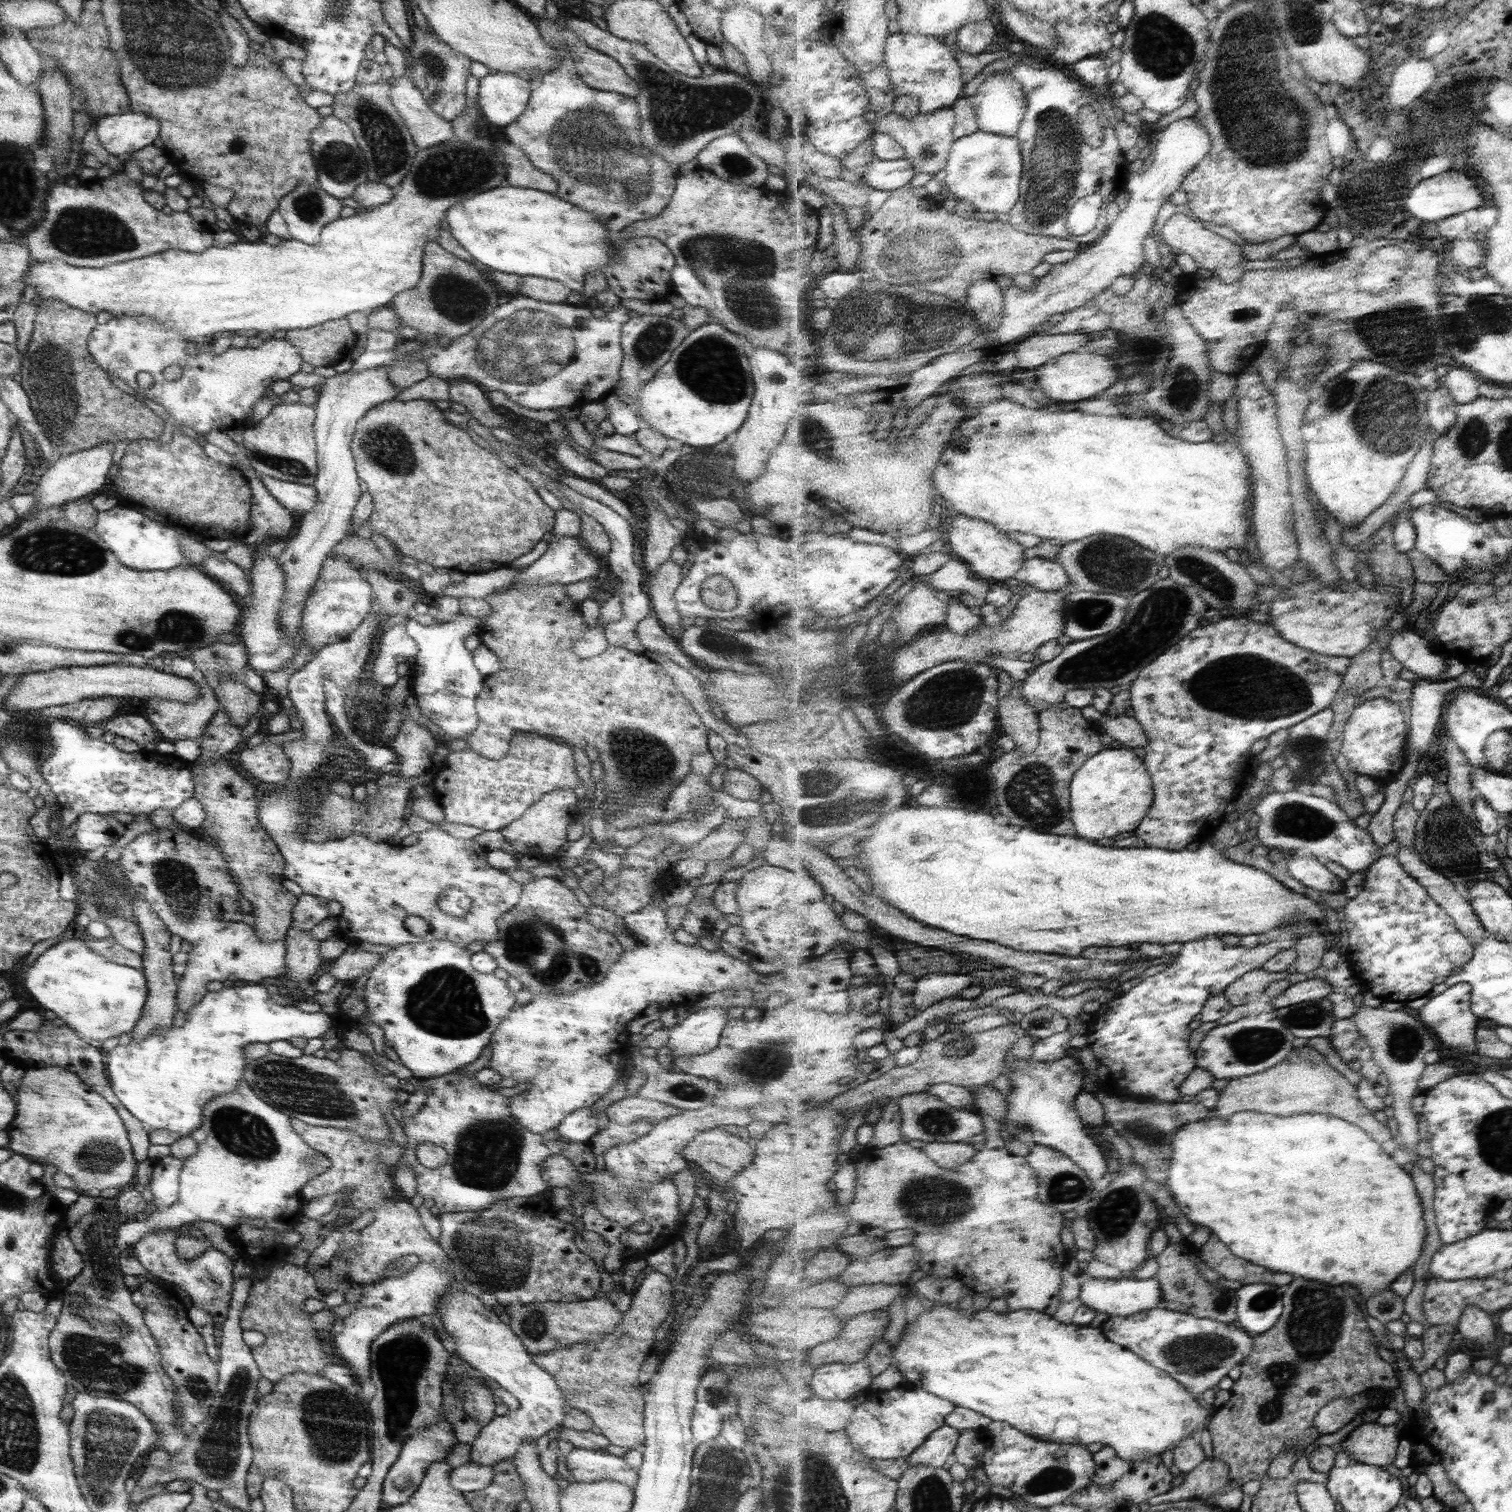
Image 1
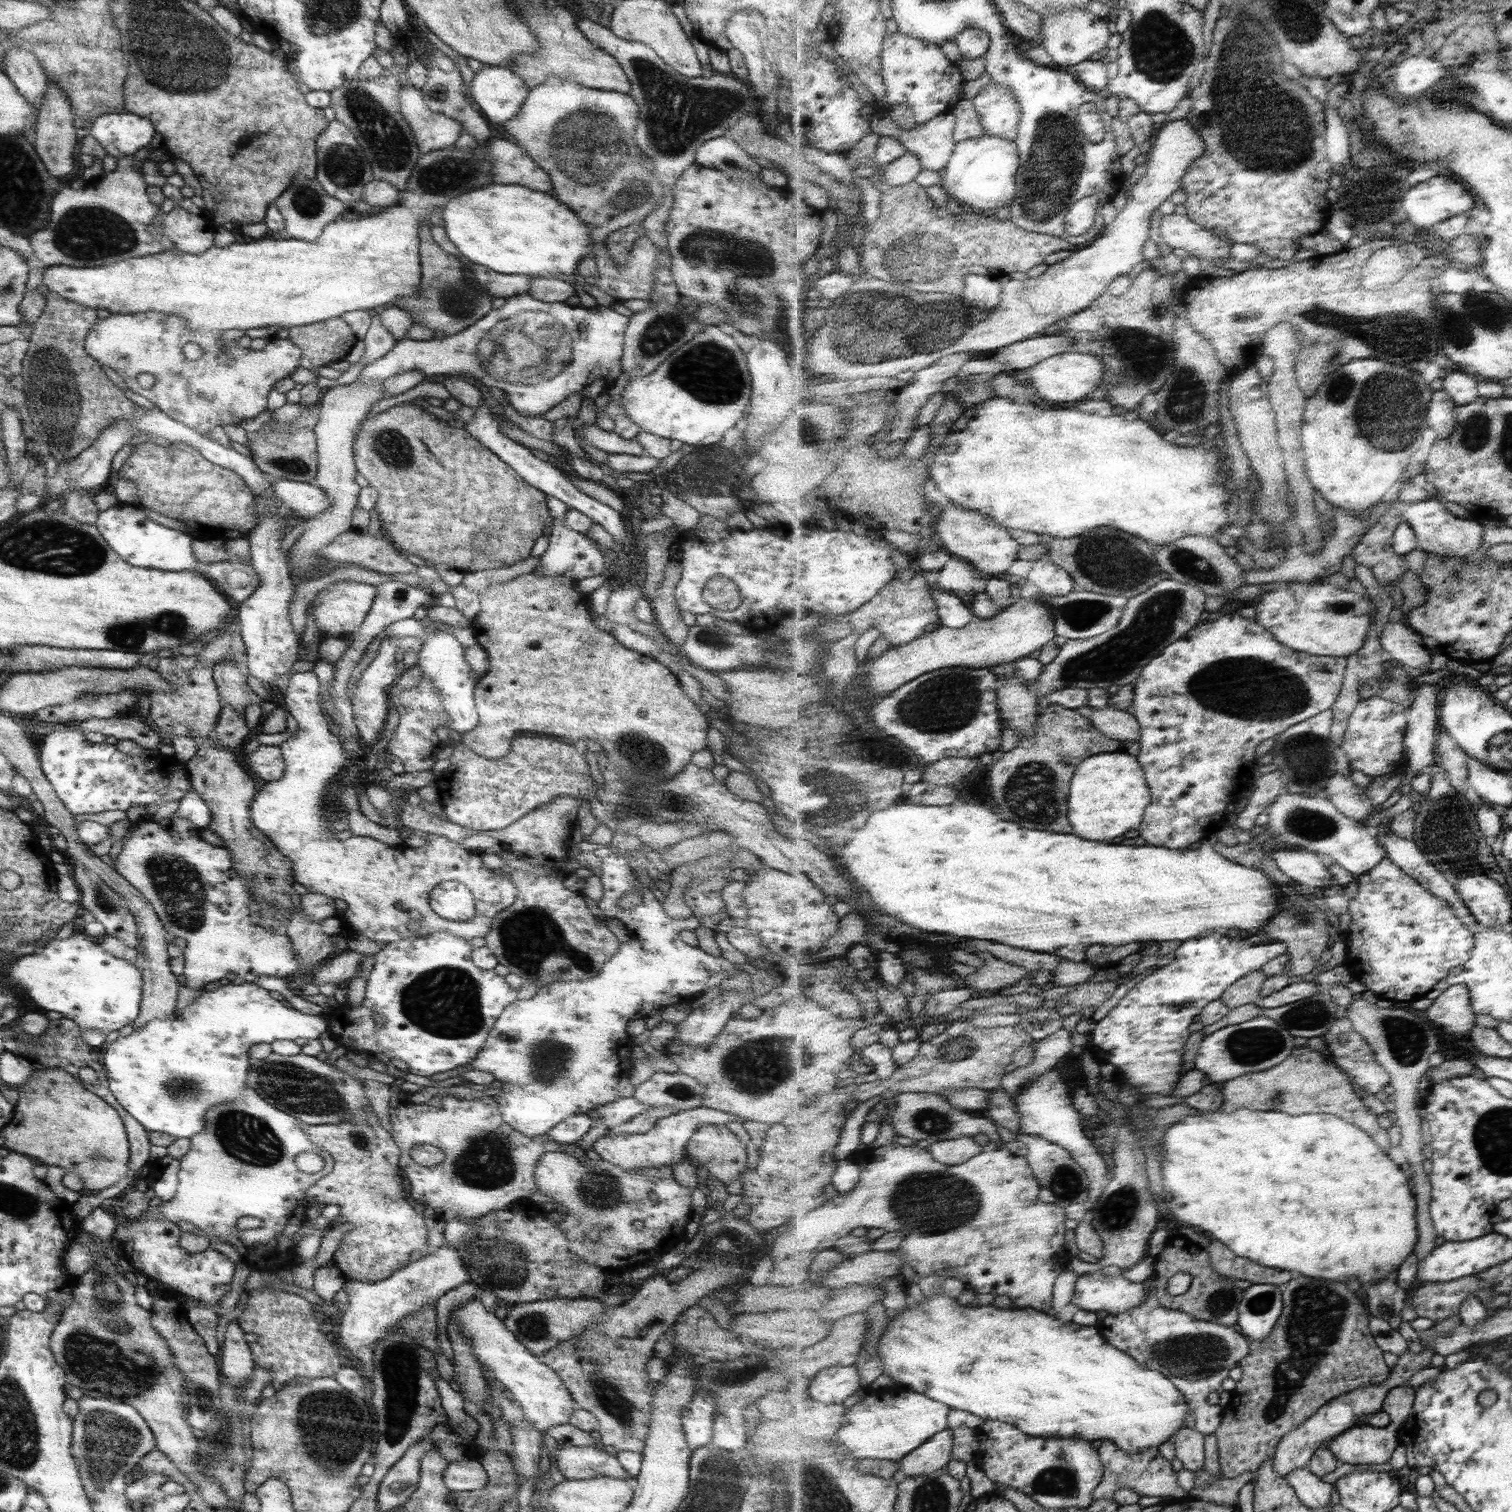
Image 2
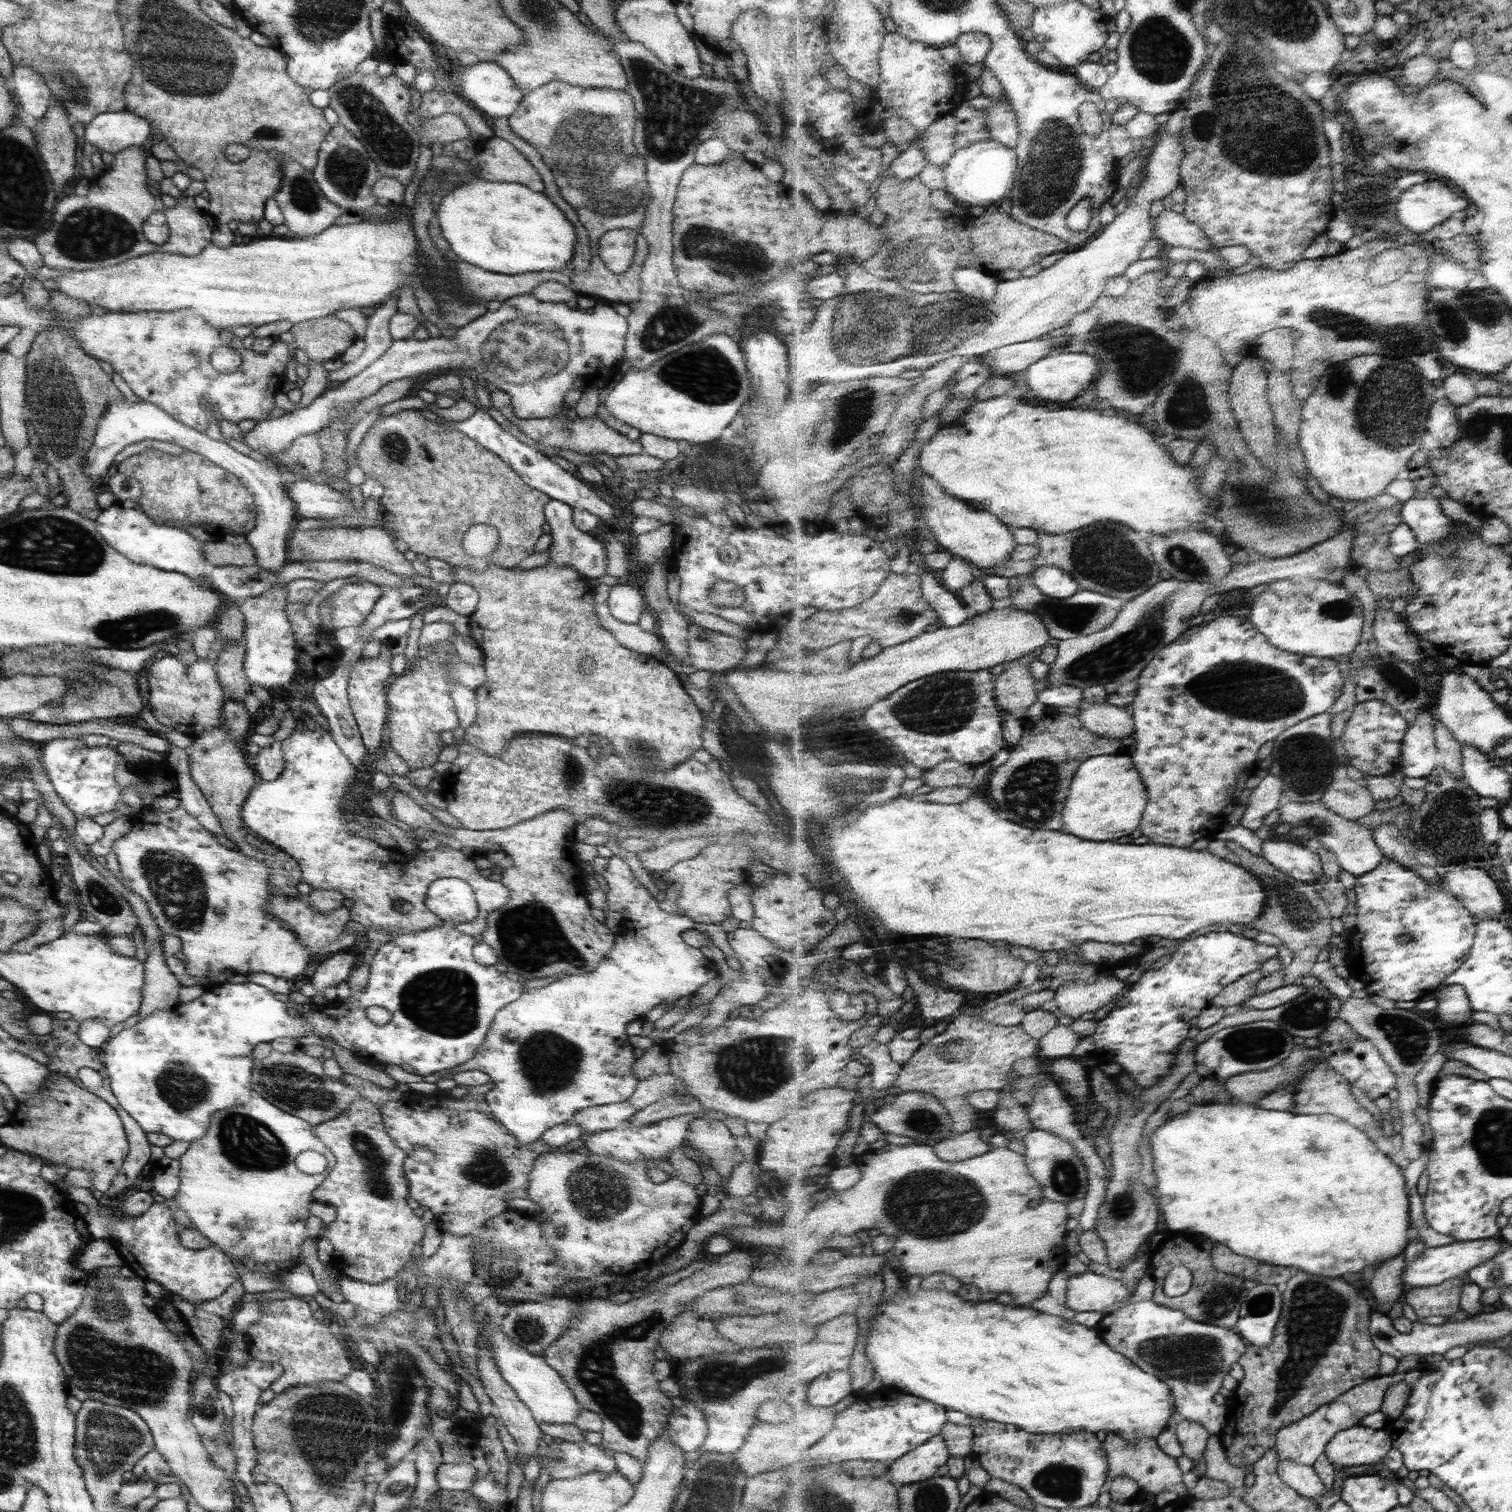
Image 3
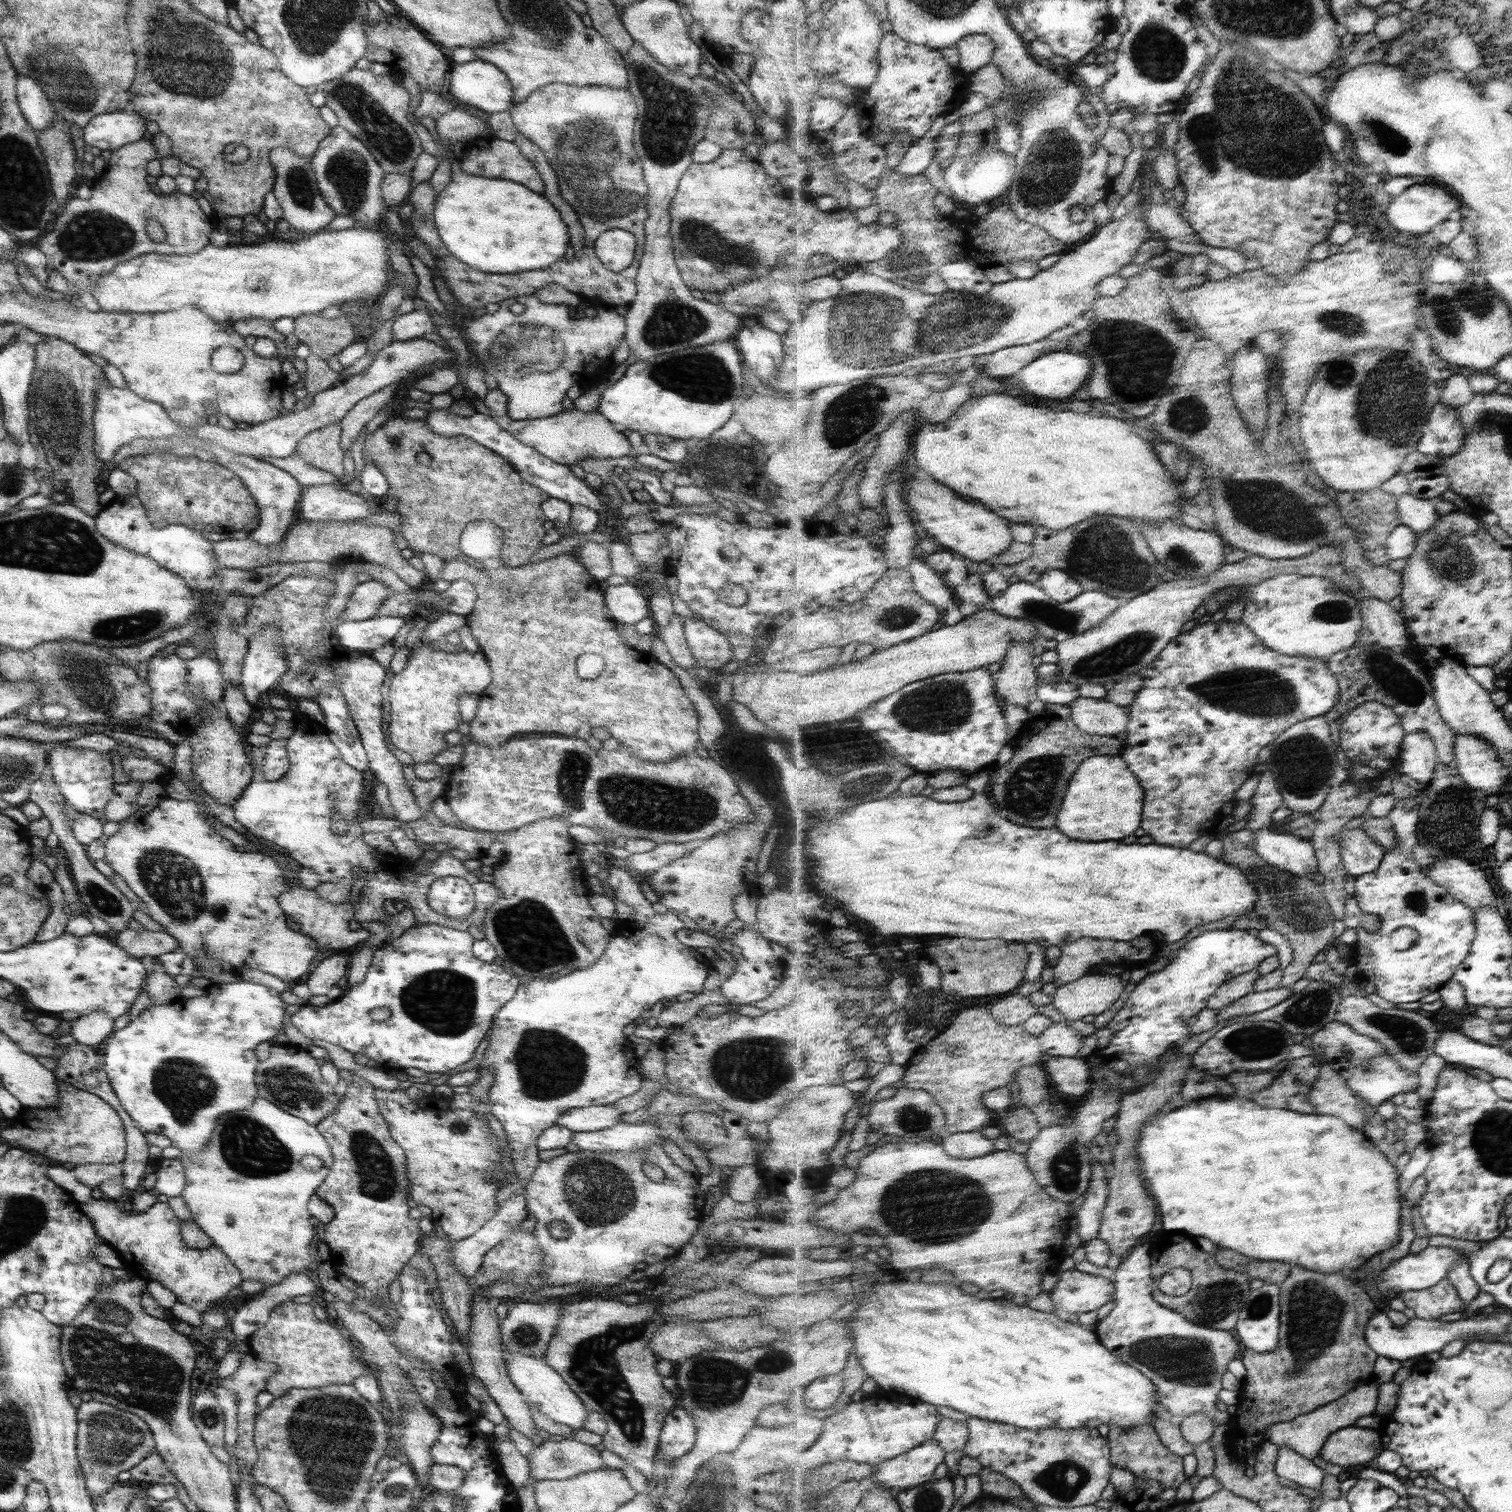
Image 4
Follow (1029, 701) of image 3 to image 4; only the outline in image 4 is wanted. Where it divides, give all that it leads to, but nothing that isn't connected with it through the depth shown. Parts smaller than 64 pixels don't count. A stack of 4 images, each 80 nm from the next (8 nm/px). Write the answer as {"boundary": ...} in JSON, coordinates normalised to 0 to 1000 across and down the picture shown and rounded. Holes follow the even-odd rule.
{"boundary":[[[671,425],[667,430],[667,435],[663,437],[661,442],[657,445],[659,449],[659,459],[662,462],[663,466],[671,466],[679,468],[687,462],[687,454],[688,450],[686,444],[688,426]]]}

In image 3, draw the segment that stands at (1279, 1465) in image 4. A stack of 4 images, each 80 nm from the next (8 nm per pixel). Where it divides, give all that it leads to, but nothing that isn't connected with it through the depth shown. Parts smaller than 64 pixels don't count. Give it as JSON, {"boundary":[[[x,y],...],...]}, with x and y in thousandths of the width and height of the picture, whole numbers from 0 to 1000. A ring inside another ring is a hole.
{"boundary":[[[847,966],[845,974],[854,984],[856,984],[860,989],[868,993],[872,993],[875,988],[880,988],[878,982],[874,979],[868,969]]]}

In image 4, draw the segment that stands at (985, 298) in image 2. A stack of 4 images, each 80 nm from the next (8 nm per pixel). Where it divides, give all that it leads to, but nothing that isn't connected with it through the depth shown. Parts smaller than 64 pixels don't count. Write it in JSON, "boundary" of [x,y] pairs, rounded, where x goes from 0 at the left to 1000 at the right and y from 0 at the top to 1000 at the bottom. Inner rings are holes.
{"boundary":[[[645,173],[625,174],[622,177],[622,183],[629,191],[644,194],[653,194],[656,192],[657,187],[653,184],[651,176]]]}

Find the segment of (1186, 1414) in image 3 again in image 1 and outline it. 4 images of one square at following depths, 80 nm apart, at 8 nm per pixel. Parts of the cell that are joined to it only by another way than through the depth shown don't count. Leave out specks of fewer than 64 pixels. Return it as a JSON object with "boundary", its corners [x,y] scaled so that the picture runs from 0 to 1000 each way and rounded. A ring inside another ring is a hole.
{"boundary":[[[763,865],[749,870],[736,870],[730,874],[728,880],[733,886],[772,907],[792,925],[813,910],[814,905],[820,903],[828,896],[830,889],[830,884],[818,875],[789,870],[776,866]]]}

